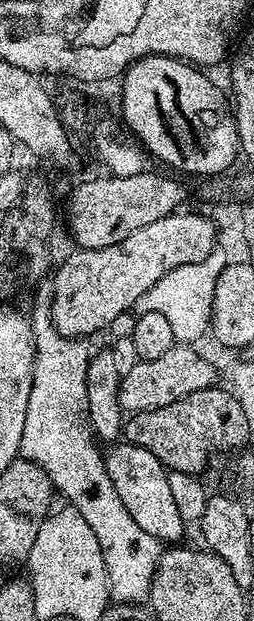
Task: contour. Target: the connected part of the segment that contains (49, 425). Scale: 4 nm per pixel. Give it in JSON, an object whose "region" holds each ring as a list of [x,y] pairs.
{"region":[[[43,280],[34,287],[35,303],[29,309],[33,340],[35,341],[35,359],[33,360],[33,388],[29,388],[29,405],[25,408],[25,428],[21,432],[20,455],[30,462],[37,463],[47,473],[52,487],[57,488],[67,497],[66,501],[75,506],[81,516],[89,522],[93,533],[97,536],[101,552],[104,554],[105,572],[108,574],[108,592],[112,603],[142,603],[151,593],[151,581],[159,558],[165,549],[164,543],[149,536],[133,521],[133,516],[125,512],[125,504],[121,504],[121,496],[117,496],[117,488],[113,488],[113,480],[109,480],[109,472],[104,455],[99,454],[100,447],[93,437],[87,417],[87,342],[78,338],[67,338],[53,324],[51,301],[53,286],[50,281]]]}

